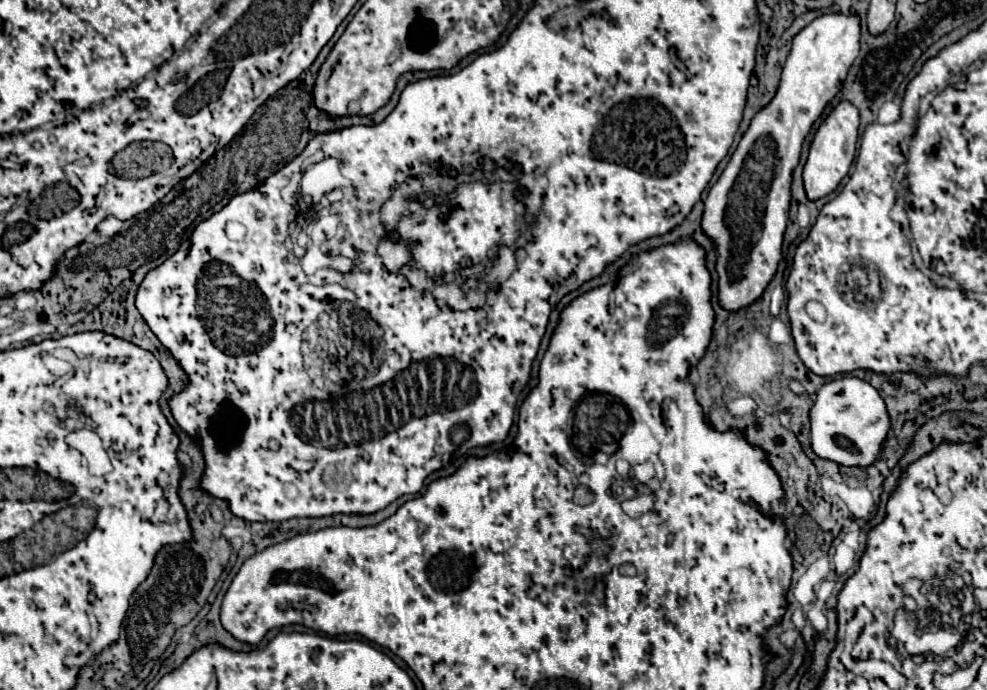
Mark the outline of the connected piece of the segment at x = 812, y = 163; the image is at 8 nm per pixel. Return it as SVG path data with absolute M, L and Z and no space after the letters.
M841 101L825 119L825 123L817 129L815 139L809 149L809 157L803 169L803 181L805 181L805 191L809 201L817 201L837 189L841 179L849 173L849 167L855 157L857 149L857 129L859 129L859 111L847 103Z

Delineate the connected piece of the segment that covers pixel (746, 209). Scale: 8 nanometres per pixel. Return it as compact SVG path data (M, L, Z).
M833 13L817 17L801 33L795 35L791 53L781 73L781 83L777 87L777 93L751 119L751 125L743 133L735 153L731 155L731 161L727 163L717 183L709 189L709 195L705 199L705 211L701 217L701 229L715 245L717 251L715 271L719 277L717 301L729 313L737 313L753 305L763 295L765 287L777 273L777 267L783 259L783 239L789 219L793 169L799 163L805 135L809 135L813 123L821 117L821 113L833 101L833 97L841 91L847 71L859 55L859 29L861 27L857 15Z

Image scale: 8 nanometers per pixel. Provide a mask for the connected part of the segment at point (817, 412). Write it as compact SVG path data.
M841 377L823 383L815 393L815 403L809 411L811 449L821 457L839 465L871 465L881 451L881 443L889 429L885 403L877 389L857 377Z

